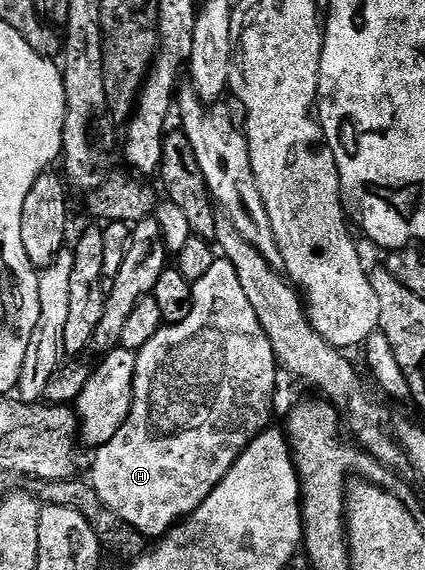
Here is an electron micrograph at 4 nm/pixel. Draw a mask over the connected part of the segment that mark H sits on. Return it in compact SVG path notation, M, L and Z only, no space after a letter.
M214 260L210 270L197 281L192 282L192 286L193 306L187 319L183 319L178 325L165 325L137 353L137 366L133 372L133 402L127 419L106 445L96 446L94 453L97 454L93 457L93 470L87 474L94 491L99 495L99 499L103 499L105 506L137 529L146 539L164 538L177 522L185 520L205 502L207 495L211 495L213 488L223 480L230 467L237 462L241 451L249 446L253 438L265 432L270 424L269 412L273 409L273 392L277 389L277 373L279 374L277 360L259 319L255 319L255 310L251 308L251 303L247 303L247 294L239 284L239 275L232 261Z

